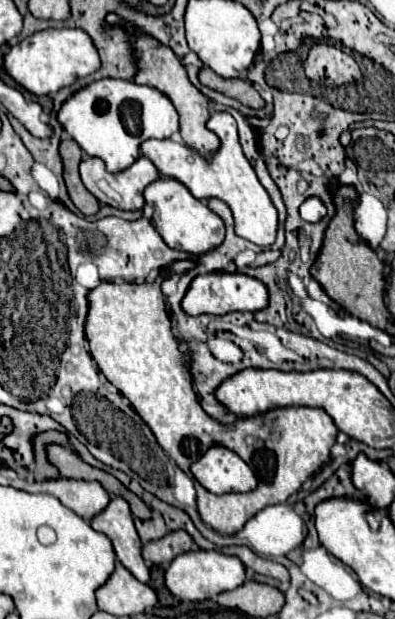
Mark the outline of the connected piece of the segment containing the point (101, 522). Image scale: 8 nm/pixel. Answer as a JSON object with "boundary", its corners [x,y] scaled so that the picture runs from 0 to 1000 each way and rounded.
{"boundary":[[[284,805],[278,814],[228,840],[228,850],[284,872],[294,901],[334,924],[344,937],[354,940],[380,937],[380,924],[354,895],[359,876],[344,863],[334,827],[314,805]]]}

